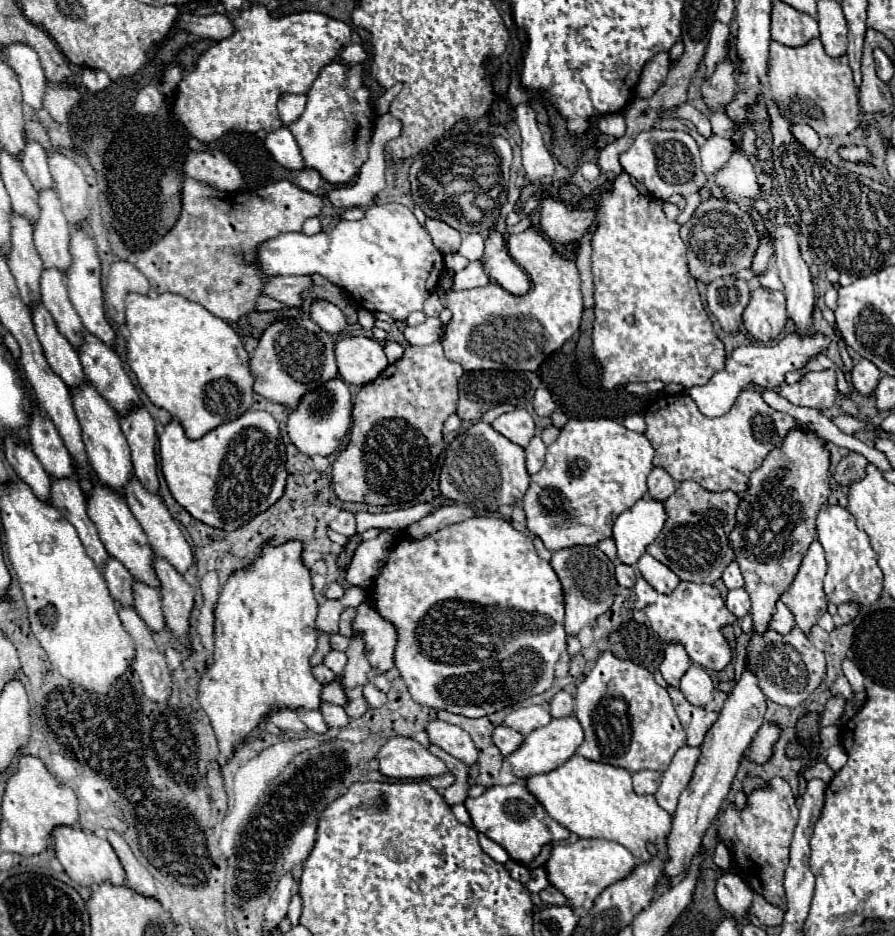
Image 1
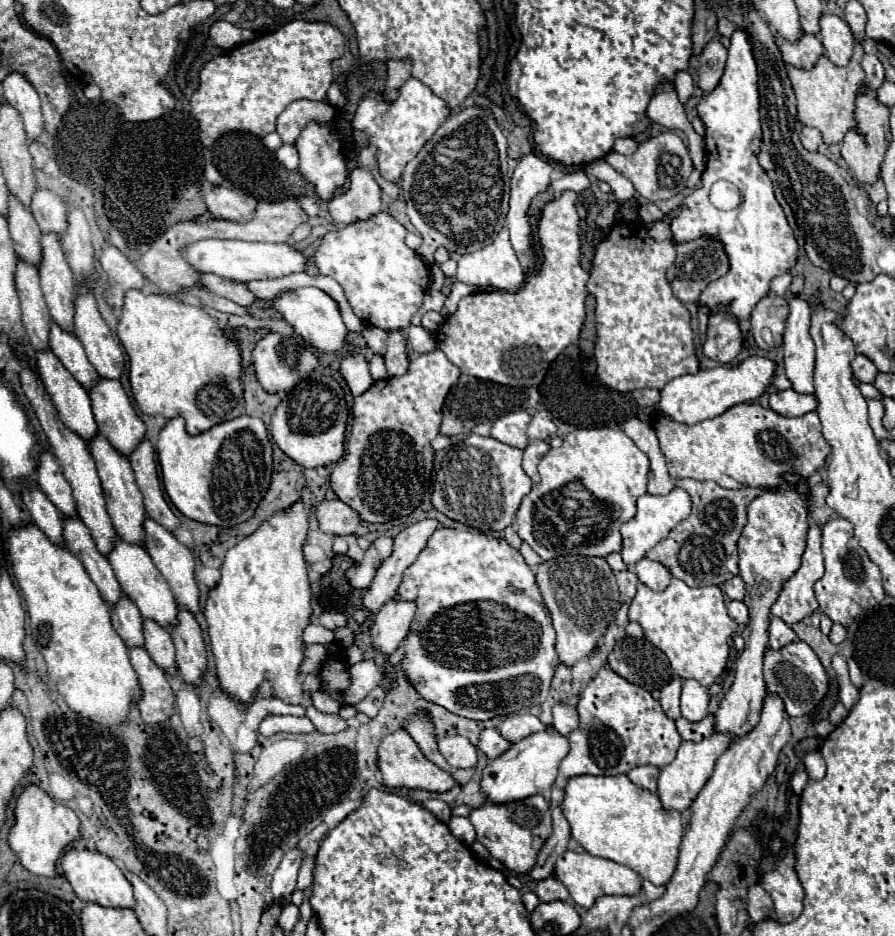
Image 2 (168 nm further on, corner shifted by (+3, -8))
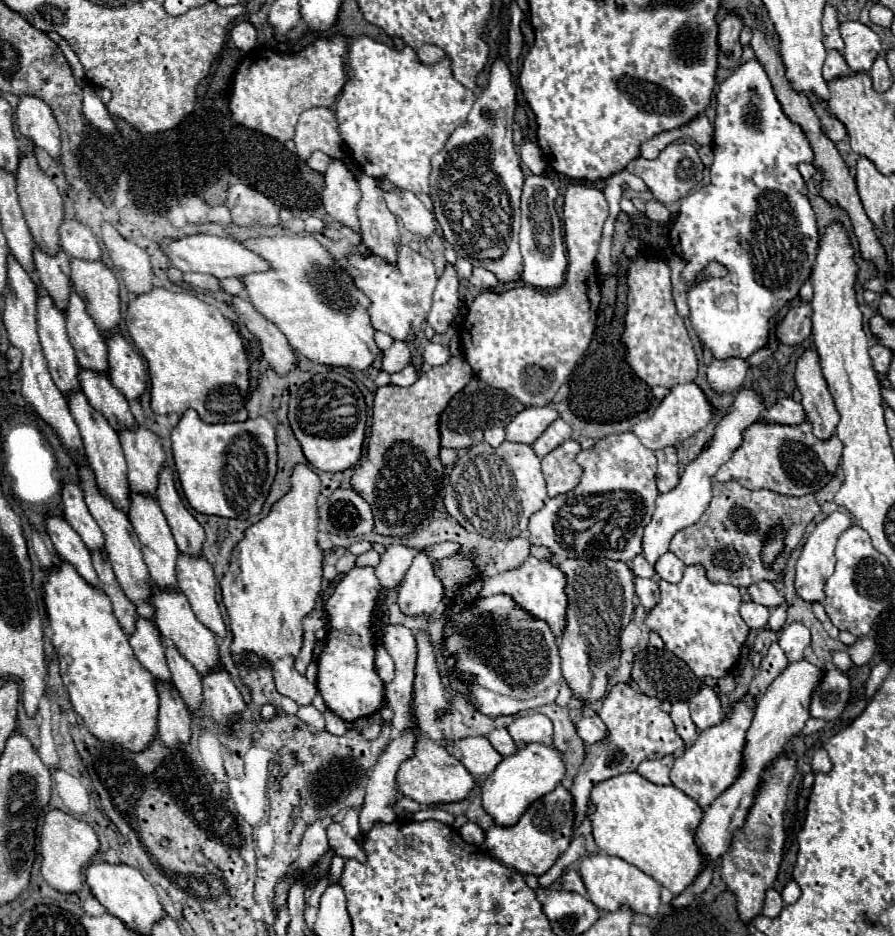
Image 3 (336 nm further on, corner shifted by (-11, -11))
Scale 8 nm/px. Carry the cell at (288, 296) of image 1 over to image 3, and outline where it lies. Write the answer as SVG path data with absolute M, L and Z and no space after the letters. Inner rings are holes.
M183 274L183 280L193 288L201 288L201 290L209 290L209 292L221 290L217 278L211 274Z

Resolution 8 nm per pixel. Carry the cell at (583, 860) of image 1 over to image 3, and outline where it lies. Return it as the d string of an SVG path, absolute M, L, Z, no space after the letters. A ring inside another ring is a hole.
M607 854L585 856L581 860L579 874L583 876L583 882L587 886L589 900L601 910L615 912L621 906L629 906L633 912L647 914L647 916L655 916L657 910L659 910L659 904L661 904L659 890L661 890L661 886L651 876L641 872L637 866L625 862L617 856L607 856Z

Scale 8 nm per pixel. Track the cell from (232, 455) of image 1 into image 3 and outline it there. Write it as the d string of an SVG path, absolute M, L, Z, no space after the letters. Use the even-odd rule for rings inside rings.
M187 410L181 416L179 424L173 428L171 442L173 442L173 458L175 458L179 482L193 510L201 514L215 514L215 516L239 518L239 520L245 520L261 512L263 502L273 484L273 478L277 474L275 428L271 426L269 420L249 418L245 422L235 422L235 424L207 424L197 416L195 410Z

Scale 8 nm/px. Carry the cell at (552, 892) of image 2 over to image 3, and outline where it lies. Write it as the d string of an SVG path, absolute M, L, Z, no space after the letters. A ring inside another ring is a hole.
M567 870L567 872L563 874L563 878L561 878L561 886L563 886L565 890L573 890L573 892L579 892L579 894L587 896L585 884L583 884L583 880L581 880L581 876L579 876L577 870Z

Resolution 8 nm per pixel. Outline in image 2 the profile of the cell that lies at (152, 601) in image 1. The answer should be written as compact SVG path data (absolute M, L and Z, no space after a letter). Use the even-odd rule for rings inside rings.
M143 619L143 637L145 637L145 649L149 651L151 659L165 671L177 673L175 671L175 667L177 667L175 665L175 647L173 647L173 639L167 633L167 629L163 629L153 619Z

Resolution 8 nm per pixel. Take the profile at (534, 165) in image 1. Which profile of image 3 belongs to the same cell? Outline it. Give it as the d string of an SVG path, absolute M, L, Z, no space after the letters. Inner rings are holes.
M527 176L521 196L521 230L519 230L519 244L521 244L521 256L523 256L523 282L541 288L541 290L553 290L559 288L565 282L565 270L567 270L567 256L565 256L565 244L561 236L561 222L555 210L555 198L557 198L557 182L553 178L541 178L541 176Z

